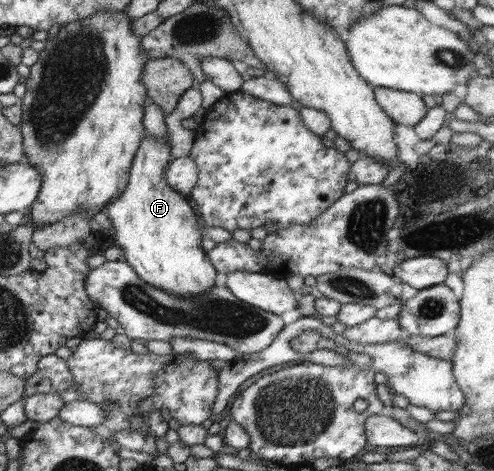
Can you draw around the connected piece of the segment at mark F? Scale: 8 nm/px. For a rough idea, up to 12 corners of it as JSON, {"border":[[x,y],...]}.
{"border":[[145,130],[129,186],[105,209],[141,281],[180,298],[216,286],[169,132]]}

